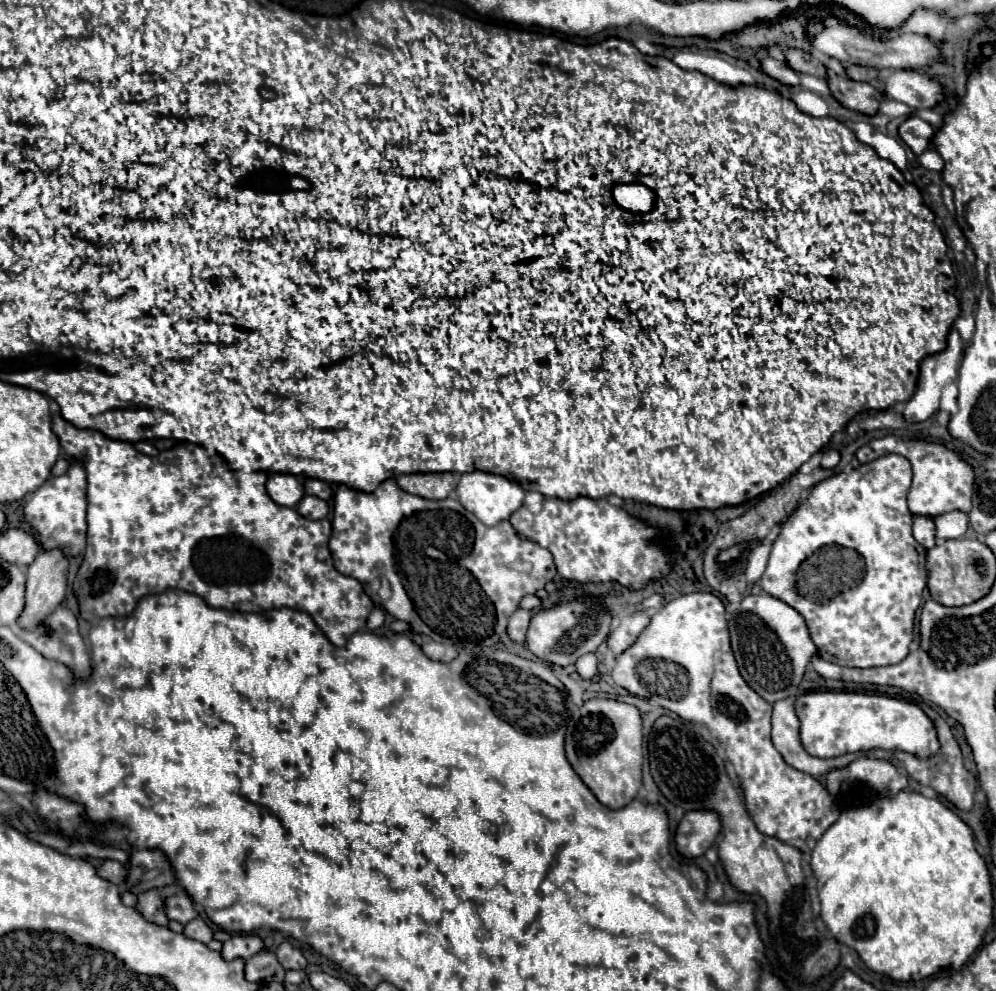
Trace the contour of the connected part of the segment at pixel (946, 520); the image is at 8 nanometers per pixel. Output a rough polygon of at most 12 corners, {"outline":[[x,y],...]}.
{"outline":[[952,511],[934,519],[936,537],[964,537],[968,517]]}

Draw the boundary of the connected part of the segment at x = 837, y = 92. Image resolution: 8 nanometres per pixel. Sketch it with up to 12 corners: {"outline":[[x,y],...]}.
{"outline":[[828,75],[828,89],[846,109],[874,115],[882,93],[870,83]]}

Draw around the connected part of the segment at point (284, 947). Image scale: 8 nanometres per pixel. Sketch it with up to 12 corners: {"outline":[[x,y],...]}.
{"outline":[[284,941],[276,957],[284,969],[306,969],[306,959]]}

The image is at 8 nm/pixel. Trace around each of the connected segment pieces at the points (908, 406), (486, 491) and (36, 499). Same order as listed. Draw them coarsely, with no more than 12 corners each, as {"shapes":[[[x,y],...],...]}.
{"shapes":[[[960,335],[920,363],[916,393],[904,403],[908,423],[938,411],[942,387],[958,377]],[[464,473],[454,493],[484,525],[498,525],[526,491],[502,475]],[[72,463],[24,515],[44,549],[86,547],[86,473]]]}

